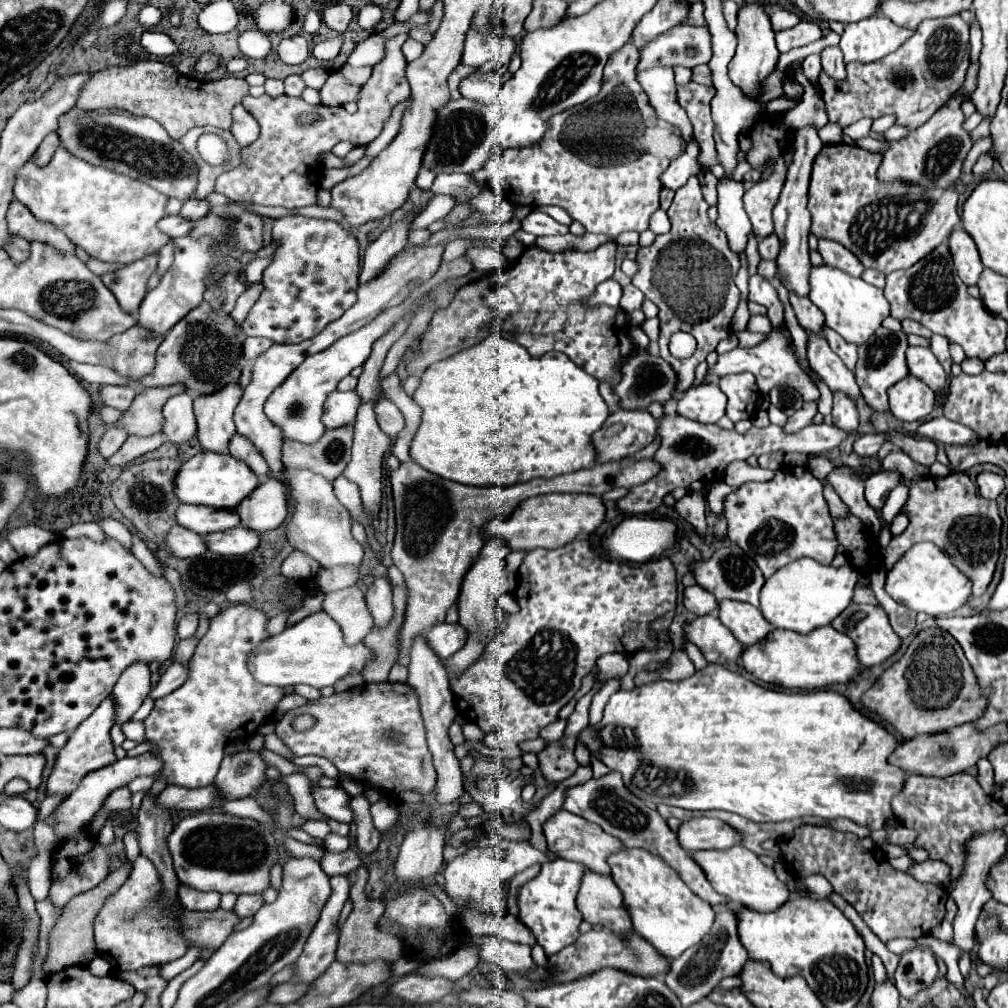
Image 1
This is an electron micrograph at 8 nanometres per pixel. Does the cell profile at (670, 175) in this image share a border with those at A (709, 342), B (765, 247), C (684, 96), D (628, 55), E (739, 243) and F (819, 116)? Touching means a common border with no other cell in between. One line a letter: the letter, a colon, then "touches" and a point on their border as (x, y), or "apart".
A: touches (685, 183)
B: apart
C: touches (698, 153)
D: touches (667, 167)
E: apart
F: apart

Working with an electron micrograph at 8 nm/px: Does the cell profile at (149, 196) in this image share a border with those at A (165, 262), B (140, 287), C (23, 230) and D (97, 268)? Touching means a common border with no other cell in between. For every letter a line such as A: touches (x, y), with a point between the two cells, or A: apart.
A: touches (163, 245)
B: touches (139, 259)
C: touches (45, 221)
D: touches (104, 261)

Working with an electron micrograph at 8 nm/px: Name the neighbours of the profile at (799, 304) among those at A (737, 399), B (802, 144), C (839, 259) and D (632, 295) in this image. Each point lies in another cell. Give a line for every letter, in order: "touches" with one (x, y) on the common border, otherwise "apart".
A: apart
B: touches (798, 294)
C: apart
D: apart

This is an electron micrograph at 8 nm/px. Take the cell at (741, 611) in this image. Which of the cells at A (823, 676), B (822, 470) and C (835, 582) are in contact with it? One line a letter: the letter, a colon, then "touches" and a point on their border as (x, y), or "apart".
A: touches (758, 641)
B: apart
C: touches (766, 619)

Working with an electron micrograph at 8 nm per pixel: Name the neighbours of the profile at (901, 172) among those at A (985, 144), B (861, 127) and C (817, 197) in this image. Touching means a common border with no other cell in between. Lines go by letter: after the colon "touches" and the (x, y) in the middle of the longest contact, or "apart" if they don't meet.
A: touches (965, 157)
B: apart
C: touches (906, 182)

